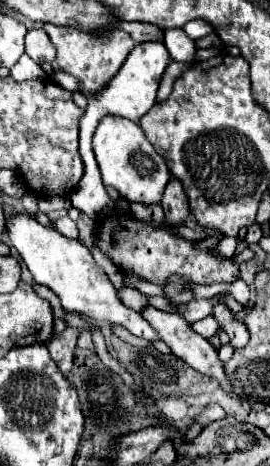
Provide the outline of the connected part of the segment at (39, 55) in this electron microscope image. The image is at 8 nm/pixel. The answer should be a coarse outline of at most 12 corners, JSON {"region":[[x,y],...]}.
{"region":[[31,29],[25,53],[35,63],[53,63],[55,47],[45,29]]}

